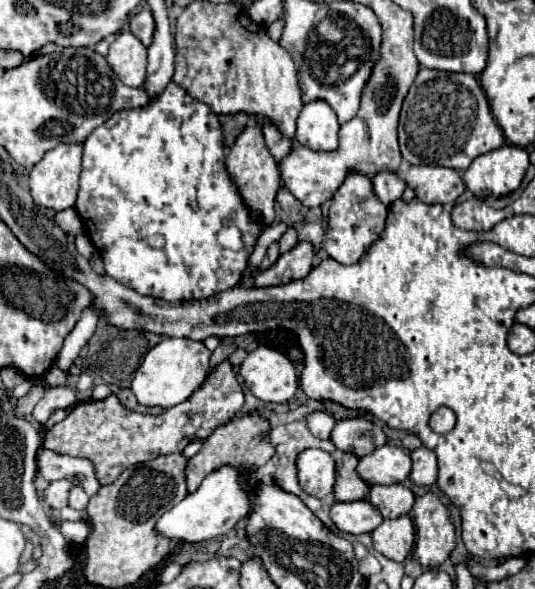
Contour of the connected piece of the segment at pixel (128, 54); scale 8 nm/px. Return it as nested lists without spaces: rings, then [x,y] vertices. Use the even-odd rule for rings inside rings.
[[[120,31],[110,43],[108,65],[130,87],[140,87],[146,79],[146,47],[130,31]]]

